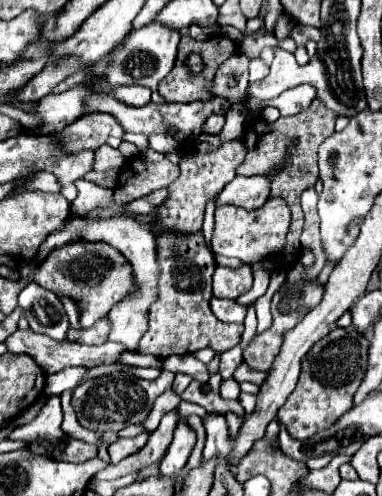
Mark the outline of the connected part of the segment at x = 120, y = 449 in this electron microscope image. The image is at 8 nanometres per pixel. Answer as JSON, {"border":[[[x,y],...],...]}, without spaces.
{"border":[[[139,434],[139,436],[135,436],[135,438],[119,438],[117,442],[113,442],[113,444],[107,448],[107,450],[109,450],[109,456],[111,456],[111,462],[117,464],[117,462],[121,462],[123,458],[127,458],[127,456],[139,452],[139,450],[145,446],[147,438],[149,438],[149,434]]]}

